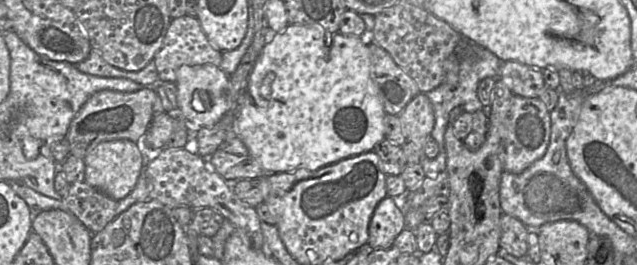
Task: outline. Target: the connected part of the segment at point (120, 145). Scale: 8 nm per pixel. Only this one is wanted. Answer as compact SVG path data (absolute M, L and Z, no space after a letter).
M127 139L112 140L98 144L84 158L84 164L84 182L120 201L134 189L143 168L143 156L135 142Z

